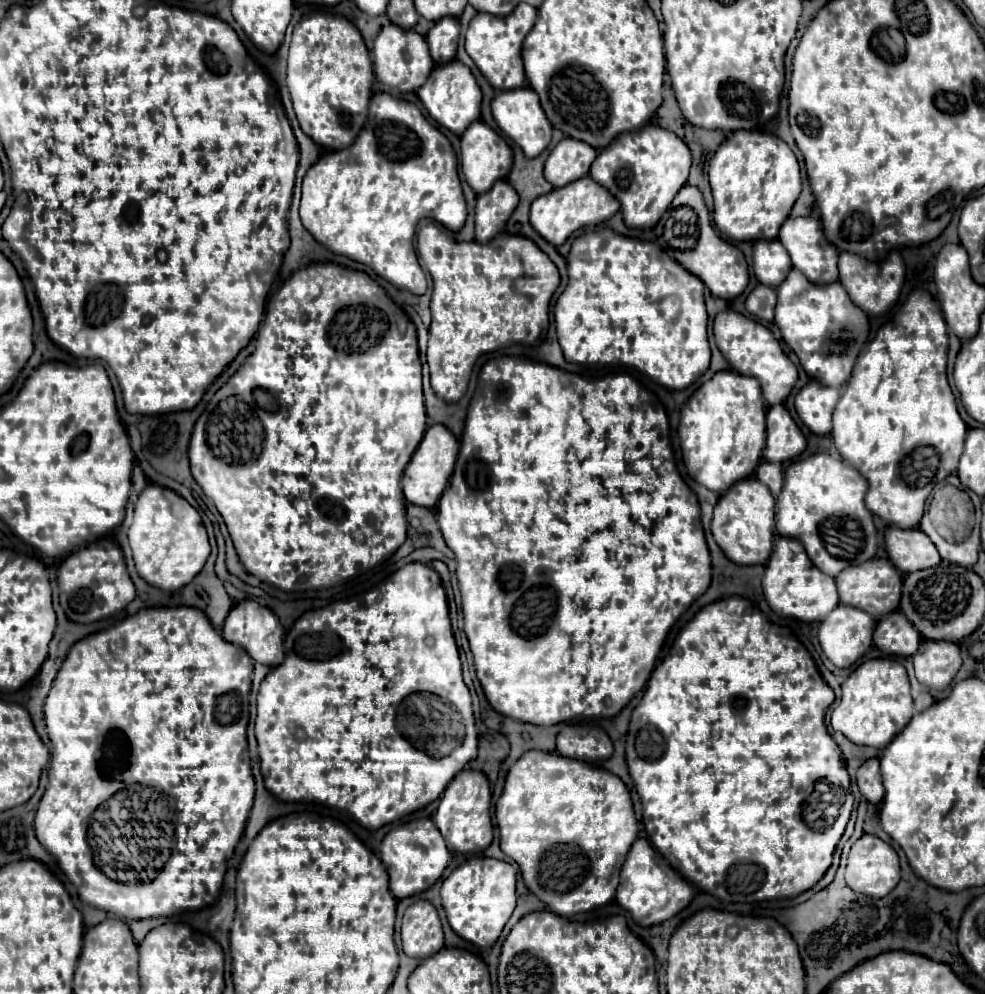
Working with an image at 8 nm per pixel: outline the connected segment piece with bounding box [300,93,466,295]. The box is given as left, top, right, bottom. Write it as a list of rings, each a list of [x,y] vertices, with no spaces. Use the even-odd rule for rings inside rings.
[[[378,93],[370,99],[368,115],[374,115],[374,129],[362,129],[356,143],[322,155],[308,169],[302,183],[300,219],[314,239],[330,251],[368,265],[398,289],[422,295],[426,291],[426,277],[418,265],[418,257],[414,257],[412,245],[416,223],[422,217],[430,217],[452,231],[460,231],[466,221],[466,201],[458,179],[456,155],[450,141],[426,121],[416,105],[404,99]]]

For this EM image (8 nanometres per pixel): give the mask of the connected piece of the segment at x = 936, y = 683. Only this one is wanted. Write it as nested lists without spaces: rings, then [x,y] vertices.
[[[922,641],[914,655],[916,679],[928,689],[944,691],[962,665],[960,649],[950,641]]]

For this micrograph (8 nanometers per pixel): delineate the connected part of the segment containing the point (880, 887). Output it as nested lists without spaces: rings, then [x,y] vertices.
[[[862,835],[848,853],[846,883],[852,891],[868,897],[886,897],[900,881],[900,861],[896,851],[876,835]]]

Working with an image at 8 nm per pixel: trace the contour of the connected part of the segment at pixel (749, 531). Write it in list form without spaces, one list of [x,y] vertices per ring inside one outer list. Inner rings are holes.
[[[748,477],[732,485],[714,507],[712,535],[730,561],[738,565],[766,563],[774,537],[774,497],[770,489],[756,481],[756,477]]]

